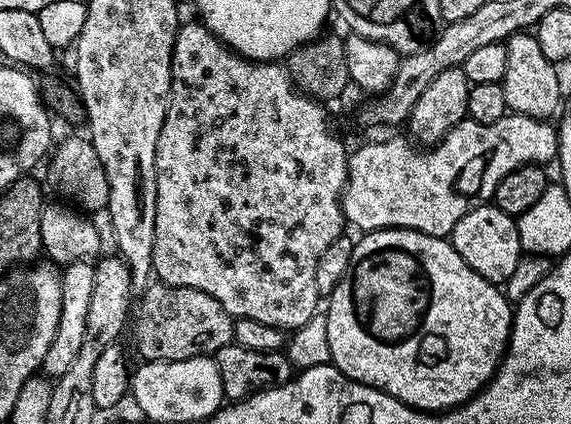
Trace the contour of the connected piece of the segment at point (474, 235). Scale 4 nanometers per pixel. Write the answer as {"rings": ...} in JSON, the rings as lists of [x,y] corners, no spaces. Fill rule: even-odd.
{"rings":[[[493,203],[468,210],[468,214],[456,222],[448,239],[473,272],[499,286],[505,285],[523,256],[517,219],[504,214],[504,210],[494,207]]]}

